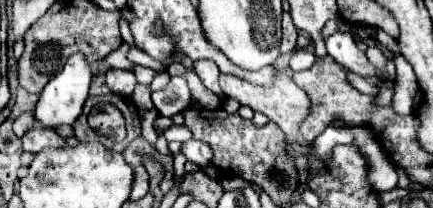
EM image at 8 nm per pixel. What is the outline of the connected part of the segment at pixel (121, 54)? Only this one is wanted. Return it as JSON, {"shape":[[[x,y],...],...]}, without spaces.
{"shape":[[[123,42],[117,51],[113,51],[105,58],[111,68],[133,70],[134,63],[127,59],[130,45]]]}

